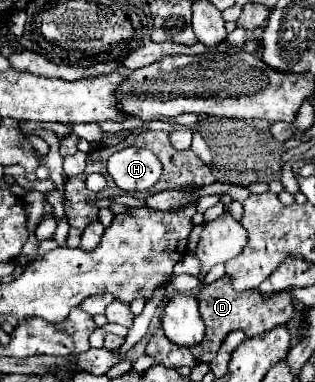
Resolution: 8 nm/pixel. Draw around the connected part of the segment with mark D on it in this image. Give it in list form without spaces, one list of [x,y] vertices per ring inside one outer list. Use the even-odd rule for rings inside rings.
[[[227,276],[215,280],[213,284],[203,284],[199,288],[197,300],[199,300],[201,318],[207,328],[203,342],[189,348],[197,362],[213,362],[223,338],[233,330],[243,330],[247,336],[257,336],[275,328],[277,324],[287,324],[295,316],[295,302],[291,290],[275,292],[269,298],[263,298],[259,290],[235,290]]]

